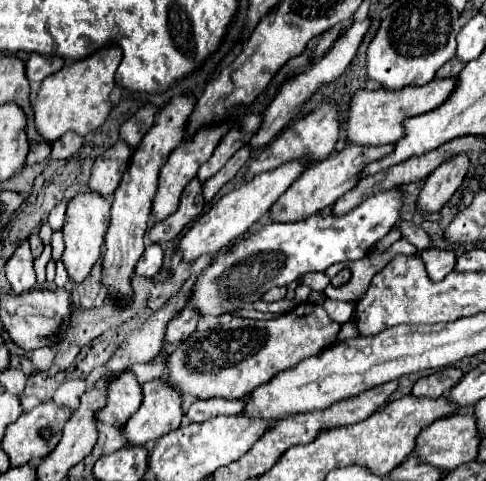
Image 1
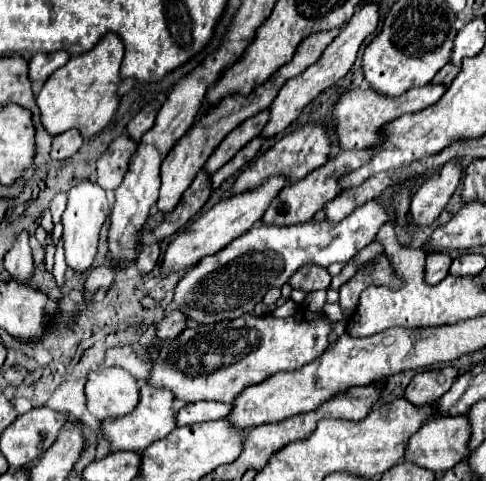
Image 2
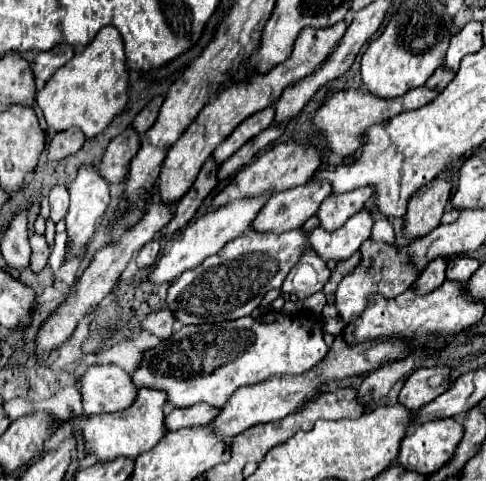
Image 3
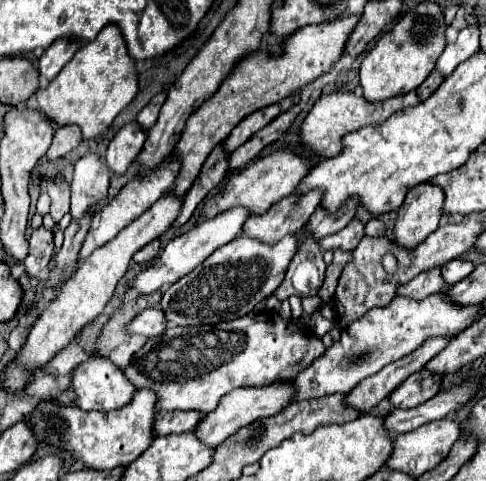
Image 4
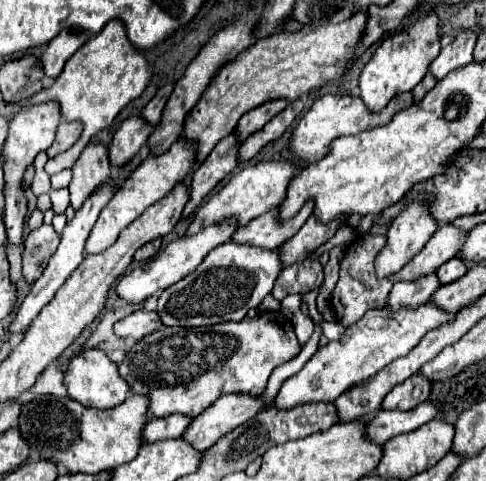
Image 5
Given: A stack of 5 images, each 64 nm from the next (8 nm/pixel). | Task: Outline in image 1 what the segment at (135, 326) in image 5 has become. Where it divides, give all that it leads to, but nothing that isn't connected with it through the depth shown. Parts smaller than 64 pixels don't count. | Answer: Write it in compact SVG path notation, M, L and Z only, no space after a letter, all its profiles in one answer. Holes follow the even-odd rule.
M186 306L176 318L170 320L168 330L166 330L166 342L170 344L178 344L182 340L186 340L192 332L196 332L196 324L202 316L196 312L196 308Z

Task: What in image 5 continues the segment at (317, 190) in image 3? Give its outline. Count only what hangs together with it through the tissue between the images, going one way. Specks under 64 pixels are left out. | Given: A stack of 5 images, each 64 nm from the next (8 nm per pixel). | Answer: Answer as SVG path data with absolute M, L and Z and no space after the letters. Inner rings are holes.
M304 204L304 208L296 216L292 216L292 220L276 220L276 210L272 210L248 222L246 226L240 226L232 236L232 240L274 250L286 240L290 240L298 232L298 228L308 220L310 214L312 214L312 204Z

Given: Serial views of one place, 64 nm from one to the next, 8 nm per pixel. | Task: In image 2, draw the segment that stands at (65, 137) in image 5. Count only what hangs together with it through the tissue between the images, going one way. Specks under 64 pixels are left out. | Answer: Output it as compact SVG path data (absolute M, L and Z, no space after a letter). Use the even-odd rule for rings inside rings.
M68 130L64 134L54 136L52 140L52 152L50 158L52 160L66 160L70 156L74 156L82 146L82 136L76 130Z

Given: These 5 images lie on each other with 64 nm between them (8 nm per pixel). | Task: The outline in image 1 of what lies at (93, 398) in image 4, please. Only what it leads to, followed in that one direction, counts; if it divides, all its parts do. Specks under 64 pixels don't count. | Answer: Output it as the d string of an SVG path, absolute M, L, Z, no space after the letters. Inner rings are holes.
M132 372L110 380L108 384L108 404L98 412L98 420L114 428L122 428L128 422L128 416L136 412L142 404L142 388Z

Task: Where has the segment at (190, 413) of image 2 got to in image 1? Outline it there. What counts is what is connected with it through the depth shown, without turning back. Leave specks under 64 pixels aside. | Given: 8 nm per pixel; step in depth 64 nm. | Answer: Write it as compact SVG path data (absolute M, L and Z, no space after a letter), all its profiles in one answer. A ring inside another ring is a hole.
M248 396L238 400L222 400L222 398L208 398L208 400L196 400L188 410L186 418L192 422L204 422L220 414L240 414L246 406Z

